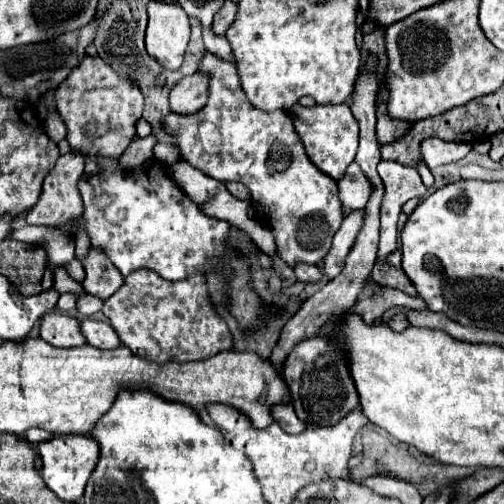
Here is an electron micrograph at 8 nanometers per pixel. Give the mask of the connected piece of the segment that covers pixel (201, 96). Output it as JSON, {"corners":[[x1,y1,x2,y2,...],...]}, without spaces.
{"corners":[[195,71,193,75,183,77,171,89,169,103,173,113,191,115,207,105,207,97,209,97,209,75]]}

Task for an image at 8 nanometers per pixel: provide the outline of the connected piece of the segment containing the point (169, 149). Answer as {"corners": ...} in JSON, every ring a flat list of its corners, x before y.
{"corners":[[157,143,153,147,153,155,155,155,155,159,159,159,165,165,173,165,173,163,177,163,181,159,179,149,175,145,171,145,171,143]]}

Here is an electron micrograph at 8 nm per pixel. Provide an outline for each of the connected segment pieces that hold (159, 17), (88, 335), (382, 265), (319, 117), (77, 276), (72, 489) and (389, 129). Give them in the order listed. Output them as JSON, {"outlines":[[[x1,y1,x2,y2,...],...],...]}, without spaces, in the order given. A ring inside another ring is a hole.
{"outlines":[[[151,1,147,7,147,53,165,69,179,69,189,43,191,25,181,5]],[[93,319,81,321,81,333,87,345,97,347,97,349,115,349,121,345,115,329,103,321,93,321]],[[393,251,387,257,379,257,375,261,371,279,379,285,389,285,389,287,397,287,401,291,405,291,407,295,417,295,413,283,409,281,409,277,405,275,403,267,401,267,401,251]],[[293,105,291,115,295,117,295,129,301,135,305,151,309,159,329,177,335,181,343,177,347,165,355,159,357,143,359,143,359,125,351,113,351,109,343,105,315,105,315,107,301,107]],[[73,259,71,263,67,263,65,265,65,269,69,271,69,275,75,279,75,281,83,281,85,279,85,269,83,269,83,265,81,265,81,261,77,261,77,259]],[[55,435,49,441,37,445,43,461,43,479,47,487,63,501,77,503,83,497,85,483,97,463,97,443,85,435]],[[379,87,379,105,377,105,377,139,379,143,389,143,399,139,403,133,407,133,409,125,403,125,403,121,395,121,387,117,385,111,385,89]]]}

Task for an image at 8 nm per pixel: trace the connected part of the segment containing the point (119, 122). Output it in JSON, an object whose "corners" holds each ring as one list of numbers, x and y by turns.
{"corners":[[85,57,73,73,55,89,57,111,67,127,69,145,87,155,101,153,105,157,119,157,134,136,135,121,142,117,144,97,127,77,119,77,99,57]]}

